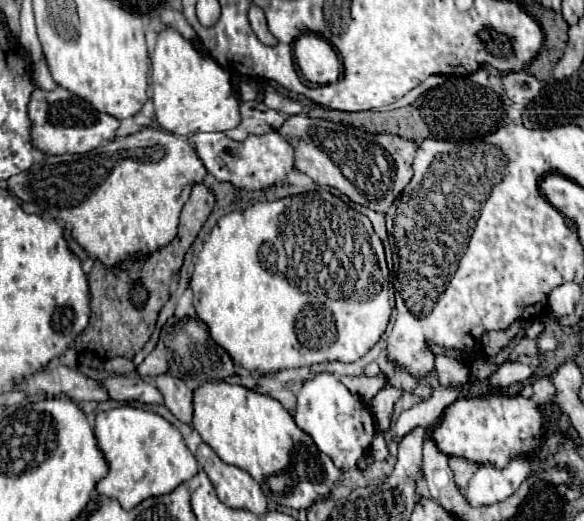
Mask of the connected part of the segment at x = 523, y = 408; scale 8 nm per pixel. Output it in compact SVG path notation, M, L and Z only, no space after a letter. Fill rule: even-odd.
M547 377L537 379L533 383L533 397L529 397L529 399L525 399L523 395L517 395L517 397L487 395L487 397L479 397L479 399L457 399L455 403L451 403L445 409L443 421L433 431L433 439L445 455L455 455L455 457L463 457L463 459L477 461L477 463L493 463L497 467L505 467L509 463L509 459L525 457L525 455L529 457L539 447L541 429L543 429L541 405L549 403L551 399L553 399L553 385Z

